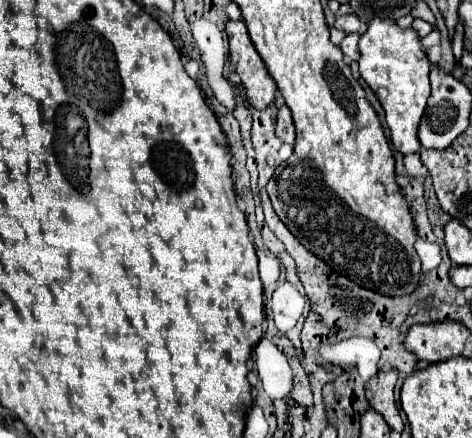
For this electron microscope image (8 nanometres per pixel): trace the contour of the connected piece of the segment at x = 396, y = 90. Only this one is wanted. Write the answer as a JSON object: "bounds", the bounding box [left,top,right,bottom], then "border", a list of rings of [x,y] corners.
{"bounds":[359,18,431,154],"border":[[[375,18],[369,20],[367,32],[359,40],[359,50],[361,50],[361,60],[359,60],[361,78],[377,94],[385,110],[393,146],[401,154],[417,152],[421,148],[417,140],[417,128],[423,116],[423,108],[427,106],[429,70],[431,70],[431,64],[427,60],[425,50],[421,48],[417,32],[413,28],[403,30],[391,20]]]}

